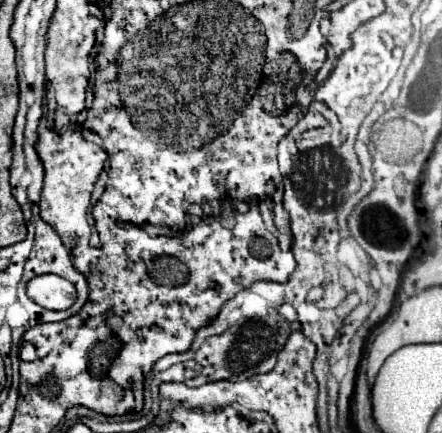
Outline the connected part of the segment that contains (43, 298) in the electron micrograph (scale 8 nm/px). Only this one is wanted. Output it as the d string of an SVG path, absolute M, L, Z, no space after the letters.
M53 274L35 276L27 284L27 294L47 310L67 310L77 300L75 286L69 280Z

